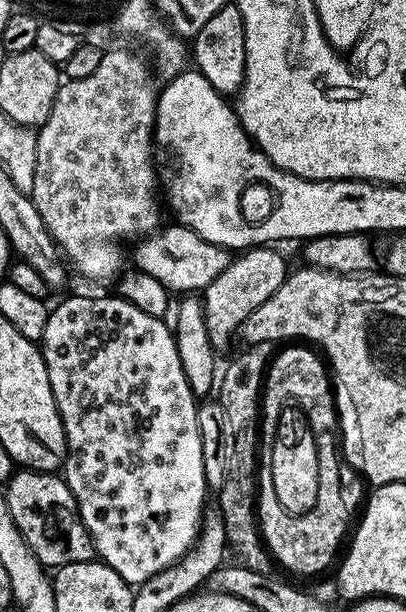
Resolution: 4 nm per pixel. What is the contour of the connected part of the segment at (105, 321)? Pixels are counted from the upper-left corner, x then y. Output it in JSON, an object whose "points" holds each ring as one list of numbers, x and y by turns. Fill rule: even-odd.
{"points":[[73,295,70,299,63,300,57,308,54,306,50,310,43,337,39,341,51,393,55,397,57,412,65,430,63,478,75,497,79,517,93,539,96,558,115,569,115,573,119,573,119,577,123,577,123,581,130,585,146,583,151,577,155,577,155,573,167,569,184,557,197,539,197,533,201,529,201,516,205,514,207,506,201,427,197,423,199,403,193,390,187,385,187,377,183,377,183,365,179,365,179,349,173,340,170,324,164,323,165,321,156,315,143,313,143,309,120,297,92,299,89,295]]}

